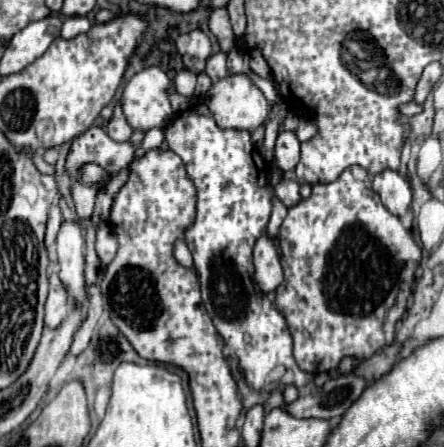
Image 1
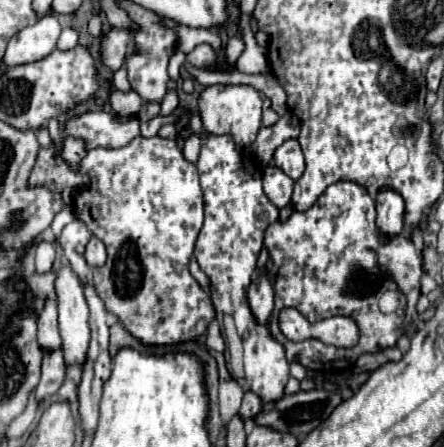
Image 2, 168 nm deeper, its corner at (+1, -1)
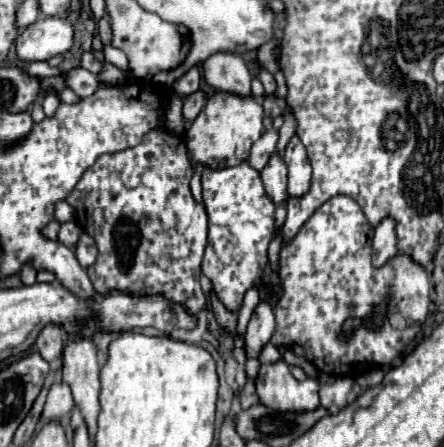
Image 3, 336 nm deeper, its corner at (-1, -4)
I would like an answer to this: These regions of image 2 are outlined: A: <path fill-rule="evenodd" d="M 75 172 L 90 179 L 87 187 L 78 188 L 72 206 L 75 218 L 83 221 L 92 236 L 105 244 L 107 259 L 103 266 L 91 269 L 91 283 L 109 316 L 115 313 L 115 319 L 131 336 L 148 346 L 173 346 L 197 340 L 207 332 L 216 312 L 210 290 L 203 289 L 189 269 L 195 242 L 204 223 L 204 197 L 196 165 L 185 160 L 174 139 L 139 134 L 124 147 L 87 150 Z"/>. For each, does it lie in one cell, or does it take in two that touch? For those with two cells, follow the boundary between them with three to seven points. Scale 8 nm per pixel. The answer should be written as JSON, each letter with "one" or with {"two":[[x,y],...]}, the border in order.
{"A":"one"}

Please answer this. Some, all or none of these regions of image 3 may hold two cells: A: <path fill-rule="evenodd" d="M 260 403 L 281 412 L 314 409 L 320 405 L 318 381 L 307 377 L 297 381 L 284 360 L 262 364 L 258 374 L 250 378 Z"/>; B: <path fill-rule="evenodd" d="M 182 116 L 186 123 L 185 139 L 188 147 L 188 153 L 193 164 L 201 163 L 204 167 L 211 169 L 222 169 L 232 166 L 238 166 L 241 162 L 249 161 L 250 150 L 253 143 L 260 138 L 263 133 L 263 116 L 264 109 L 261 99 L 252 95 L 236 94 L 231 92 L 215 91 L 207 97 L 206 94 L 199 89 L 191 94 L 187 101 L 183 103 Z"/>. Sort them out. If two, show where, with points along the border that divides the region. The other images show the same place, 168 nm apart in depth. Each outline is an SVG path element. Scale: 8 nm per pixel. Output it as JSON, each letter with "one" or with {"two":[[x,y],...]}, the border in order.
{"A":"one","B":{"two":[[207,97],[203,107],[187,127]]}}

